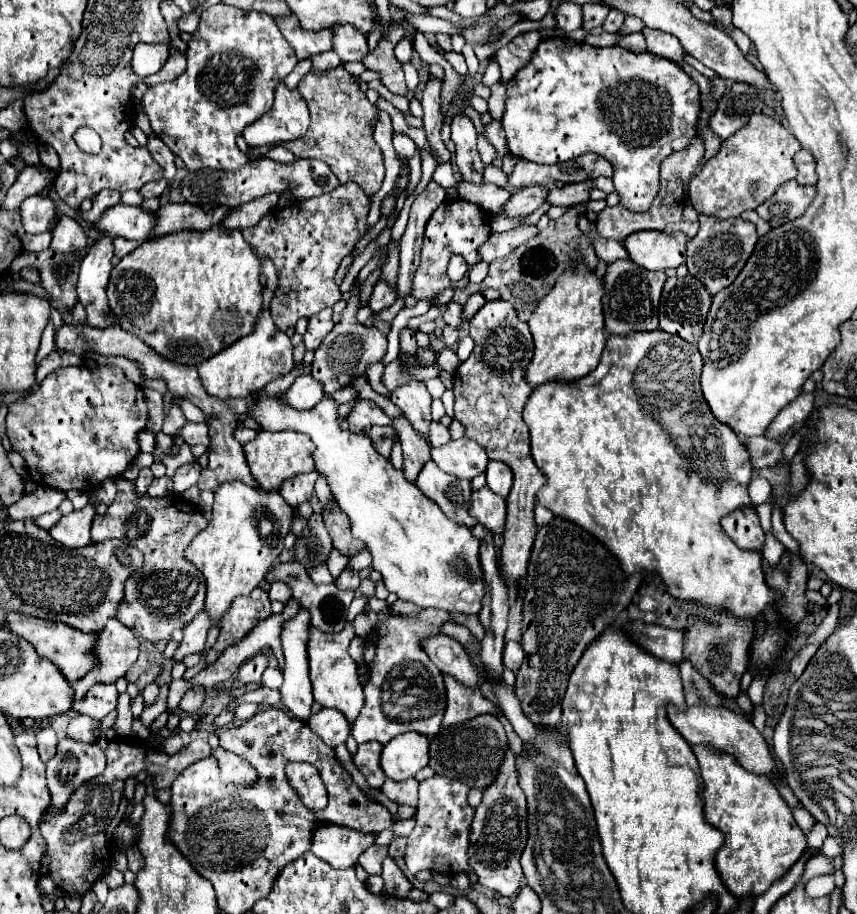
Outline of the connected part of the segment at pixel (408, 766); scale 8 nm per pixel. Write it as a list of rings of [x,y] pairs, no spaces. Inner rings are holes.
[[[405,732],[389,740],[381,750],[381,768],[391,780],[413,778],[429,764],[429,740],[417,732]]]

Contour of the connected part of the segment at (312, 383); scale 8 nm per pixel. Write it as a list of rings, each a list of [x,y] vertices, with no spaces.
[[[303,374],[279,398],[295,410],[311,410],[323,398],[323,386],[309,374]]]

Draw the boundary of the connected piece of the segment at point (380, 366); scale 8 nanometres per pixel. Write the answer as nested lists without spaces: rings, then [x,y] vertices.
[[[379,361],[369,366],[367,370],[367,379],[371,387],[375,392],[384,397],[389,397],[390,392],[385,388],[381,382],[382,375],[384,373],[385,366],[383,361]]]

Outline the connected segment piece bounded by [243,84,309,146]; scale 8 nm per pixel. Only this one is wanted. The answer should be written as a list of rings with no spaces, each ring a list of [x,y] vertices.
[[[285,84],[275,88],[275,102],[271,110],[259,118],[251,128],[243,130],[249,146],[279,146],[285,140],[297,140],[309,128],[309,110],[297,88],[289,90]]]

